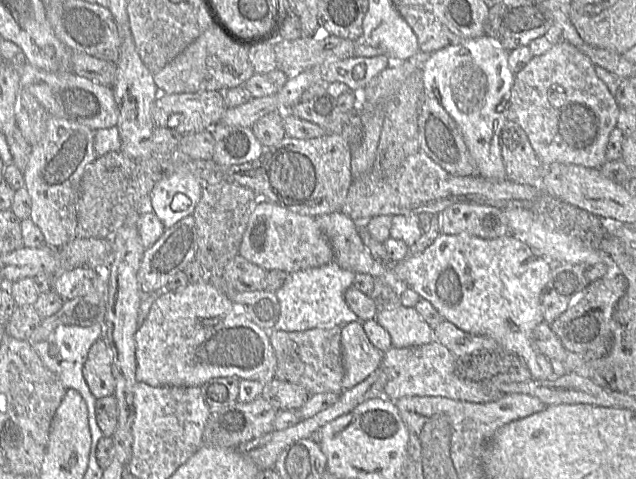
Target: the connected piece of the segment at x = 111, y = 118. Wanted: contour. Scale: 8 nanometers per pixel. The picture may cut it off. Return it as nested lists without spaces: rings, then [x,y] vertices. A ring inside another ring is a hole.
[[[29,63],[17,70],[22,89],[32,94],[49,115],[75,121],[94,131],[117,127],[119,109],[111,86],[97,83],[73,71],[48,72]]]

